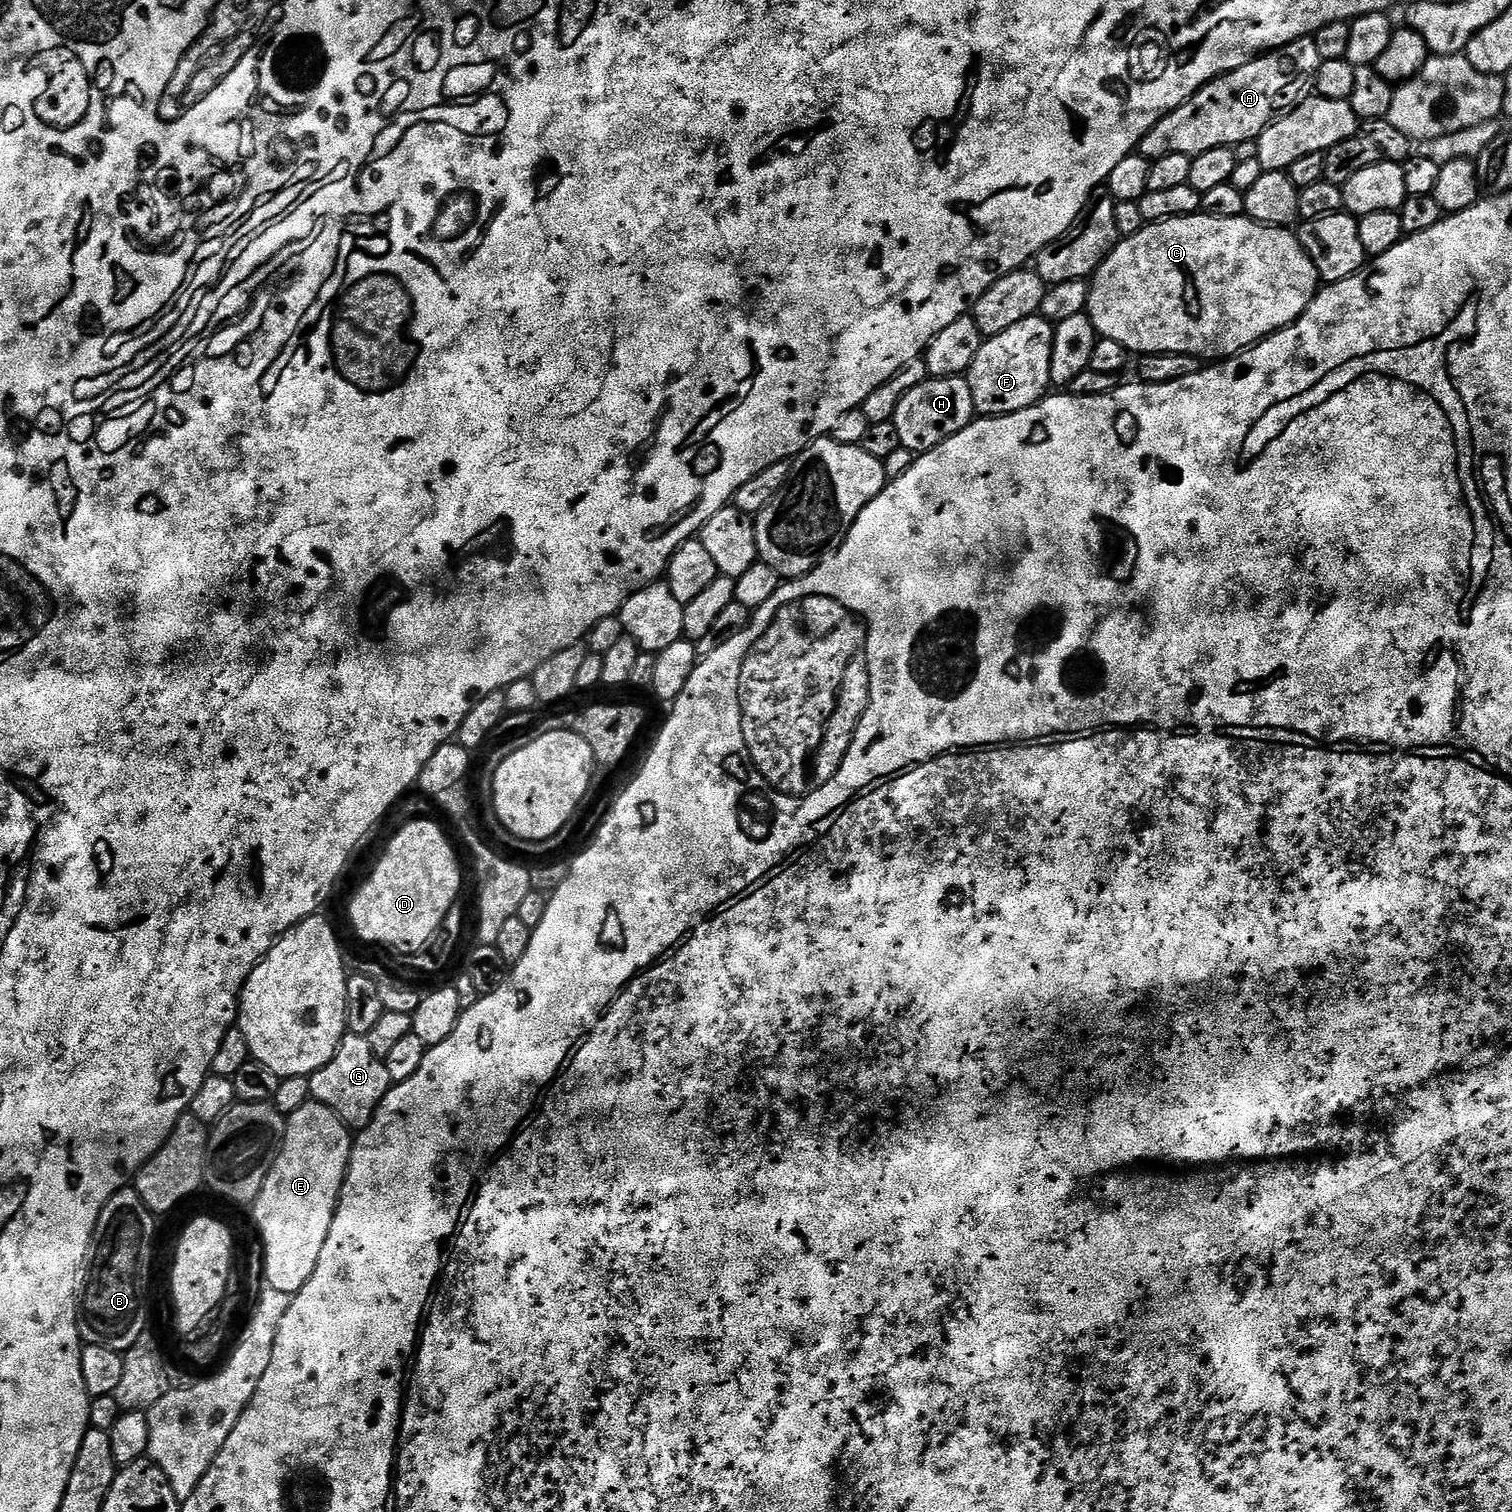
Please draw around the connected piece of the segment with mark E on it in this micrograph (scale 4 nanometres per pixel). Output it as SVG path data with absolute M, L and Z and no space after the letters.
M309 1102L303 1104L298 1110L294 1110L292 1116L287 1117L284 1126L284 1145L280 1147L278 1154L278 1166L276 1172L270 1173L268 1180L268 1188L262 1189L260 1195L259 1210L260 1210L260 1229L262 1234L268 1236L268 1276L270 1282L267 1287L274 1290L282 1290L287 1296L295 1296L297 1292L302 1290L302 1286L306 1286L306 1282L310 1282L310 1278L314 1274L314 1270L318 1266L318 1258L322 1254L322 1246L326 1246L326 1234L330 1234L330 1226L332 1219L336 1213L336 1203L340 1200L340 1191L344 1185L344 1175L348 1172L348 1163L352 1157L353 1137L350 1135L350 1129L336 1113L331 1112L325 1104Z

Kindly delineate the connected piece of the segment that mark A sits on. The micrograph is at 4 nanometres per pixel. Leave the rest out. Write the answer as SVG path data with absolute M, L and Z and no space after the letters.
M1304 36L1249 60L1246 66L1202 86L1186 103L1162 117L1142 138L1139 155L1151 161L1166 158L1166 154L1194 157L1206 154L1206 150L1232 148L1247 140L1259 140L1262 130L1277 116L1291 112L1313 95L1320 62L1318 46L1312 36Z

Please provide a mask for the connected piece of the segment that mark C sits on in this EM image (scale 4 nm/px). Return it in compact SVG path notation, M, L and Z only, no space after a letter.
M1197 214L1195 216L1179 216L1173 220L1163 220L1157 224L1145 226L1138 234L1121 239L1116 249L1096 269L1090 280L1090 298L1088 299L1087 316L1092 319L1093 326L1103 339L1122 342L1122 346L1132 354L1149 352L1173 352L1194 356L1204 362L1219 362L1236 356L1245 348L1273 336L1278 330L1289 328L1298 317L1310 306L1316 297L1322 281L1314 262L1310 262L1310 254L1300 244L1299 235L1286 228L1271 228L1268 224L1260 224L1242 215L1238 218L1214 218Z

